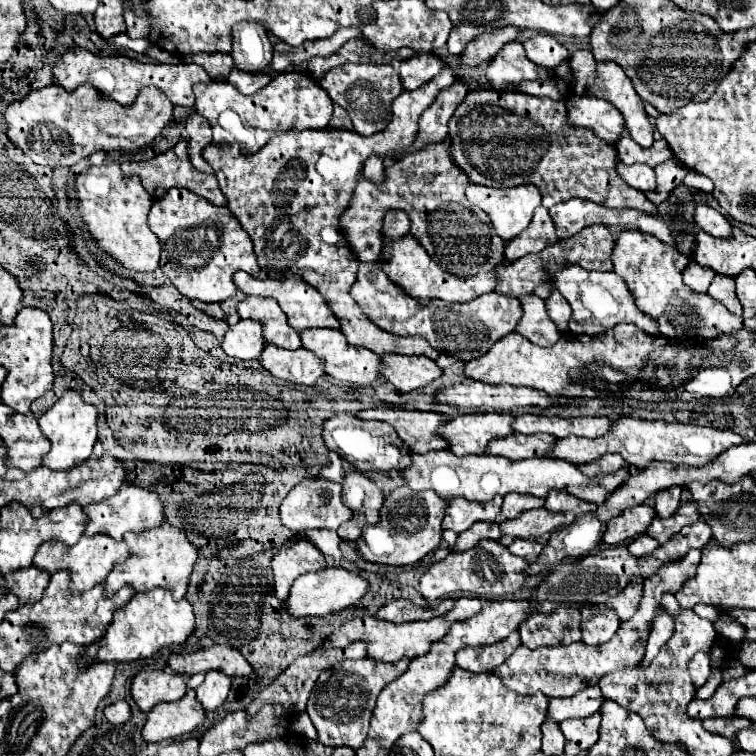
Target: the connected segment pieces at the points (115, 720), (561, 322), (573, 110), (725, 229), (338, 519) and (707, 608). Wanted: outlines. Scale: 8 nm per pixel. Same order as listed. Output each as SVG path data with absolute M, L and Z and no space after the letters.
M119 701L119 703L105 707L103 713L105 713L105 719L113 725L121 725L121 723L127 723L131 719L131 707L125 701Z
M555 285L551 287L551 295L547 297L545 307L547 307L549 317L559 327L559 331L567 331L567 323L571 319L571 305L559 295L559 291L555 291Z
M585 95L567 99L567 125L589 129L607 143L617 143L625 131L625 121L611 103Z
M707 203L695 205L695 223L715 237L729 237L731 235L729 221L717 209L713 209Z
M305 477L299 481L283 499L279 507L280 520L285 527L289 527L293 533L305 531L305 529L337 529L343 521L351 519L351 509L343 505L341 501L341 485L319 479L319 477Z
M701 603L695 605L693 611L695 611L699 617L709 619L709 621L713 621L713 619L719 615L719 609L717 609L717 607L713 607L713 605L701 605Z

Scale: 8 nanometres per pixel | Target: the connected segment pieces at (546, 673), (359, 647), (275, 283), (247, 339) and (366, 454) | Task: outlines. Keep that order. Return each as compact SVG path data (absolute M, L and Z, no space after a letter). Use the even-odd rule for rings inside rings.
M693 549L689 555L685 555L683 559L663 565L659 569L659 573L655 573L653 577L647 577L643 581L645 589L643 589L643 601L639 611L629 619L623 621L615 639L611 639L607 645L585 645L585 643L571 643L567 647L539 647L539 649L529 649L519 645L519 649L505 659L493 673L503 681L505 687L509 687L515 693L521 695L533 695L537 691L545 693L547 697L571 697L577 691L597 685L599 679L609 673L609 671L617 671L625 665L635 665L643 659L645 655L645 641L649 635L649 623L651 617L655 613L655 607L661 603L661 595L665 591L669 593L677 593L681 589L681 585L691 579L697 571L699 565L699 557L701 551Z
M355 641L343 651L343 659L363 659L367 657L367 643Z
M237 271L233 275L235 285L239 287L239 291L243 291L245 295L261 295L261 297L275 297L279 307L283 309L283 313L289 319L289 325L295 331L303 331L303 329L311 329L311 327L331 327L331 329L341 329L339 319L335 317L335 313L331 311L329 303L323 299L323 295L319 295L319 291L315 291L309 283L303 283L303 279L299 279L299 275L291 275L285 279L257 279L245 271Z
M241 319L239 323L229 327L221 347L229 357L259 359L265 343L267 341L263 339L263 325L251 319Z
M337 413L331 419L323 423L323 439L331 451L337 451L345 461L349 461L353 467L357 467L361 473L369 471L391 471L397 469L395 463L395 449L397 449L397 463L399 463L399 451L405 447L403 439L395 435L395 429L389 427L389 423L383 421L363 421L359 417L353 417L349 413Z

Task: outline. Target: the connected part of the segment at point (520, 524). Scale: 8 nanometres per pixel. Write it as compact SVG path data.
M545 507L525 511L523 515L515 519L507 519L499 523L499 529L503 535L521 537L521 539L539 539L543 535L549 535L557 531L561 525L565 525L565 515L547 511Z

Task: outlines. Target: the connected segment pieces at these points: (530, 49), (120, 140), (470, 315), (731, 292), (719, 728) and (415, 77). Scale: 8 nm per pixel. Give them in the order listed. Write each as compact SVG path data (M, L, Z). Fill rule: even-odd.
M533 35L525 43L525 53L527 57L543 67L559 67L559 63L569 59L567 49L551 35Z
M49 85L29 93L23 101L11 103L5 119L9 123L9 139L35 163L71 167L95 151L133 153L143 149L171 121L171 113L171 101L157 87L143 87L135 103L123 107L111 99L103 99L91 85L81 85L71 93L59 85Z
M359 263L357 281L351 285L351 297L359 303L363 313L381 329L393 335L421 335L433 349L443 355L453 355L463 361L471 361L471 351L485 353L497 339L515 331L521 319L521 303L517 297L485 293L471 303L443 303L431 299L431 303L419 303L415 297L407 297L391 279L383 273L379 263Z
M715 275L711 287L709 287L709 295L717 301L721 301L731 313L735 315L743 315L743 307L741 301L735 295L735 281L727 279L725 275Z
M738 716L730 718L713 717L705 719L703 727L709 729L709 731L713 731L713 733L717 733L717 735L723 735L723 737L727 737L727 739L731 739L735 743L737 741L735 733L739 729L753 727L753 723L746 718Z
M419 53L399 65L399 75L405 91L413 91L431 81L443 69L443 61L435 53Z

